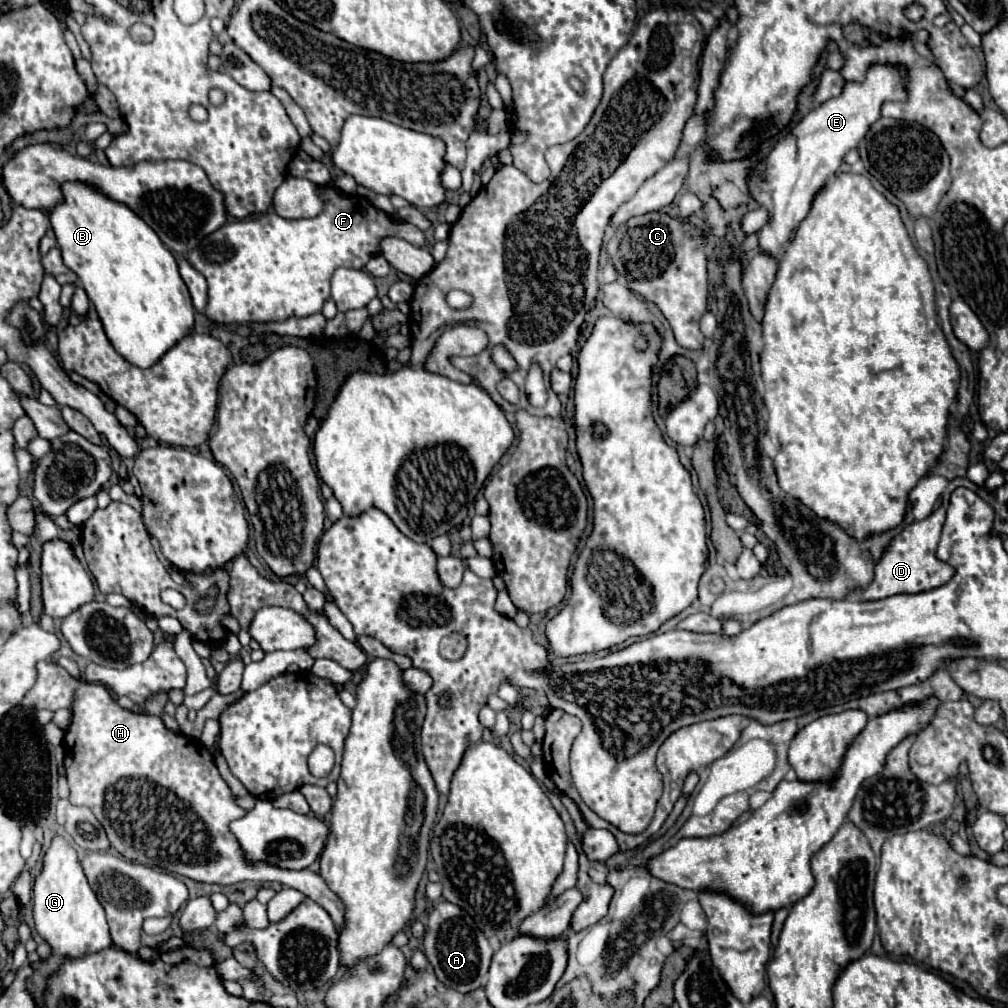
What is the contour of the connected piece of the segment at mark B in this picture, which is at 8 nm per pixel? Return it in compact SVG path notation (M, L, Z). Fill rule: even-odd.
M64 183L62 193L64 201L52 209L50 223L64 263L78 275L78 281L94 303L114 349L118 349L118 353L122 353L122 357L126 357L134 367L148 369L150 365L156 365L182 337L190 335L194 327L196 311L188 287L178 273L174 255L138 215L134 215L126 205L104 197L94 187L84 183Z

